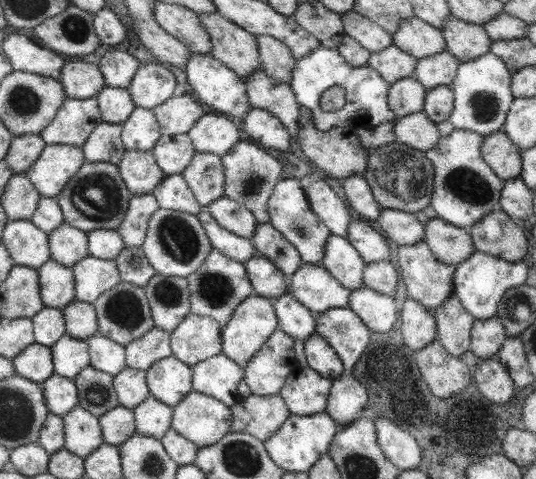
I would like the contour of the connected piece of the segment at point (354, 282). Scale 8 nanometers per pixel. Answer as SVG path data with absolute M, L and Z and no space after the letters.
M335 235L329 237L321 265L325 266L347 289L355 290L364 286L364 273L368 262L361 257L348 238Z

